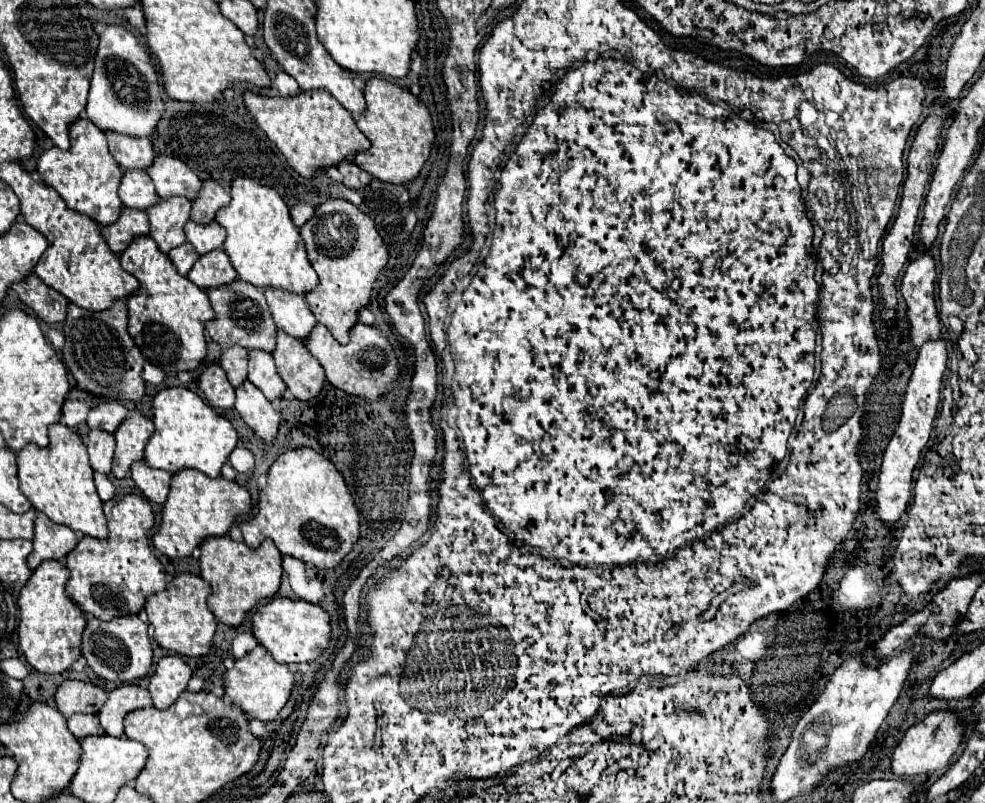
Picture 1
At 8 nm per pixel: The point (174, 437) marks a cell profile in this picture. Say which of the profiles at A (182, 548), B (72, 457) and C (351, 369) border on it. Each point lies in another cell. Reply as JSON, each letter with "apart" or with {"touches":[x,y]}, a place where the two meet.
{"A":{"touches":[197,470]},"B":"apart","C":"apart"}

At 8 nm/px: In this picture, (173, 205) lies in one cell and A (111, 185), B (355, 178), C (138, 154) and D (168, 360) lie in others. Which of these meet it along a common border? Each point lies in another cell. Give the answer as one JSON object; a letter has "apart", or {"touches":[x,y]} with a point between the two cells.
{"A":"apart","B":"apart","C":"apart","D":{"touches":[157,244]}}

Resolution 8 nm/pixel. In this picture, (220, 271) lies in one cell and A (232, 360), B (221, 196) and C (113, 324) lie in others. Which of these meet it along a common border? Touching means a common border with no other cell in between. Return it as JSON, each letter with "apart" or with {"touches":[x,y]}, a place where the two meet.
{"A":"apart","B":"apart","C":"apart"}

